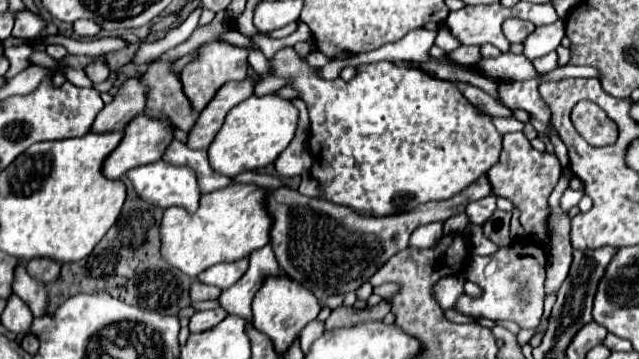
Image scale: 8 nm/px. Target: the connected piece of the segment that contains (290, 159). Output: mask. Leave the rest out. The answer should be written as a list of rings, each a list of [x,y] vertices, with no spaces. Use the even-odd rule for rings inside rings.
[[[293,100],[293,104],[299,110],[299,128],[293,138],[293,142],[287,146],[287,150],[277,158],[275,170],[285,176],[303,176],[309,172],[313,158],[307,150],[307,130],[309,130],[309,116],[307,116],[307,106],[303,100]]]

